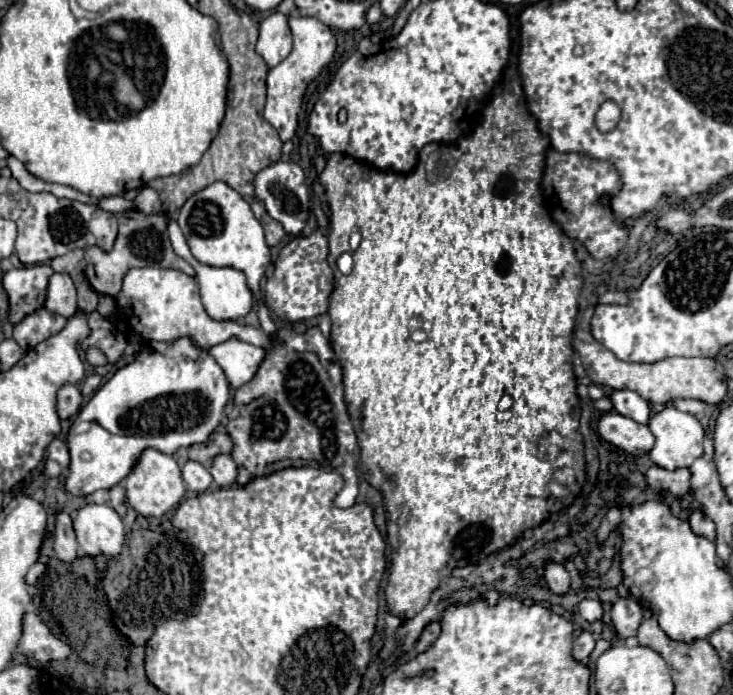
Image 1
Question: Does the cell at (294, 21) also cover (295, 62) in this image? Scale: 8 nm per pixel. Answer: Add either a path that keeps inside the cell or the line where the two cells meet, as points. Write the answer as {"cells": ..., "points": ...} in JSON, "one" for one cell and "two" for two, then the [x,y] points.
{"cells":"one","points":[[311,40]]}

